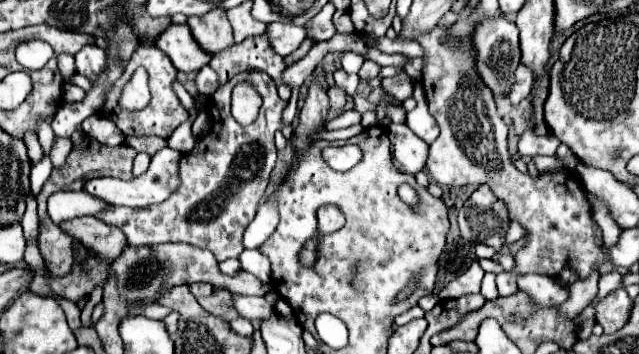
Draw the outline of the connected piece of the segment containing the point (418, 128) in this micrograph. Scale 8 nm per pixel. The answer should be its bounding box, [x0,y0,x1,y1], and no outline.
[406,82,438,144]

